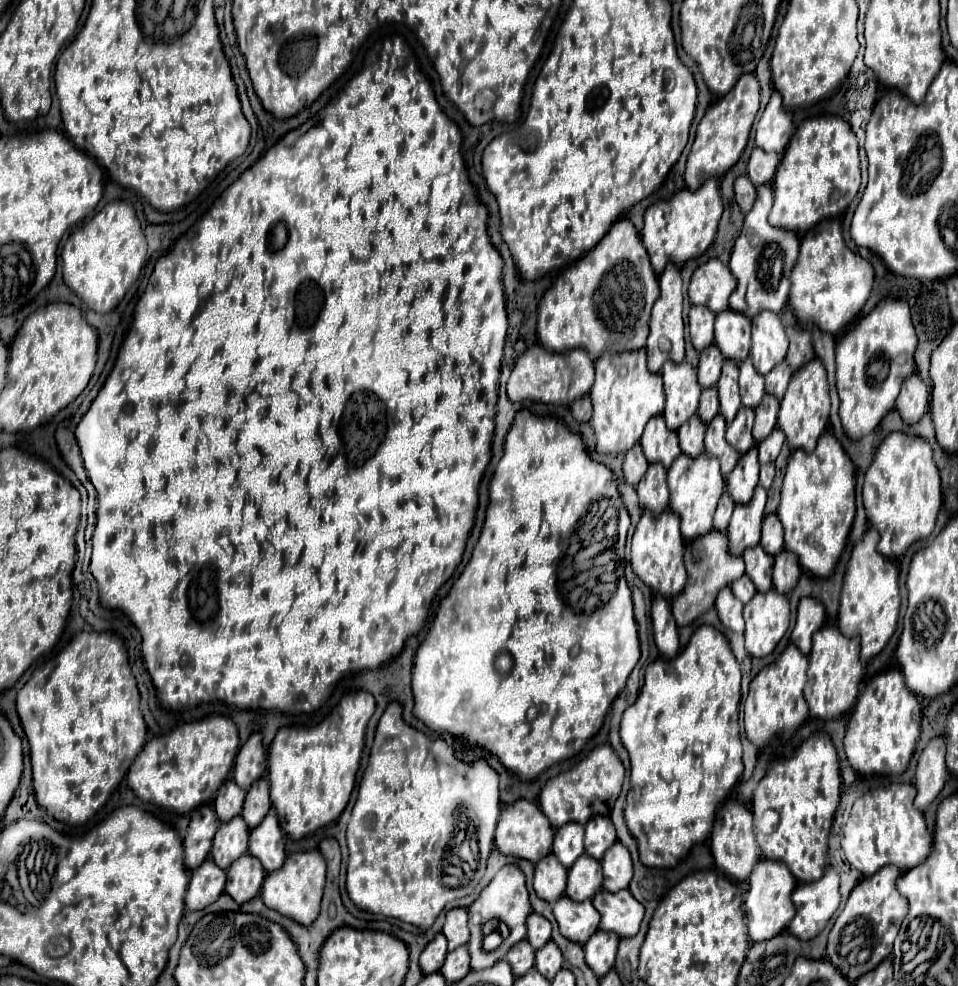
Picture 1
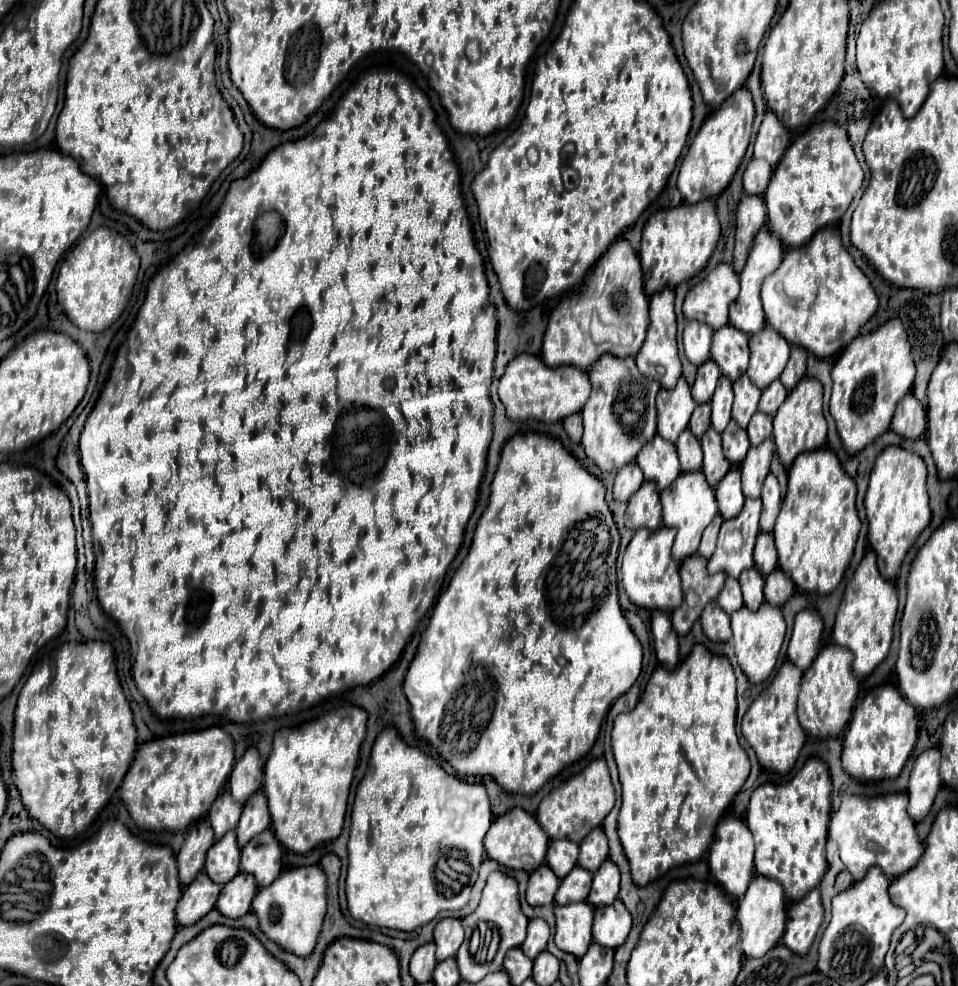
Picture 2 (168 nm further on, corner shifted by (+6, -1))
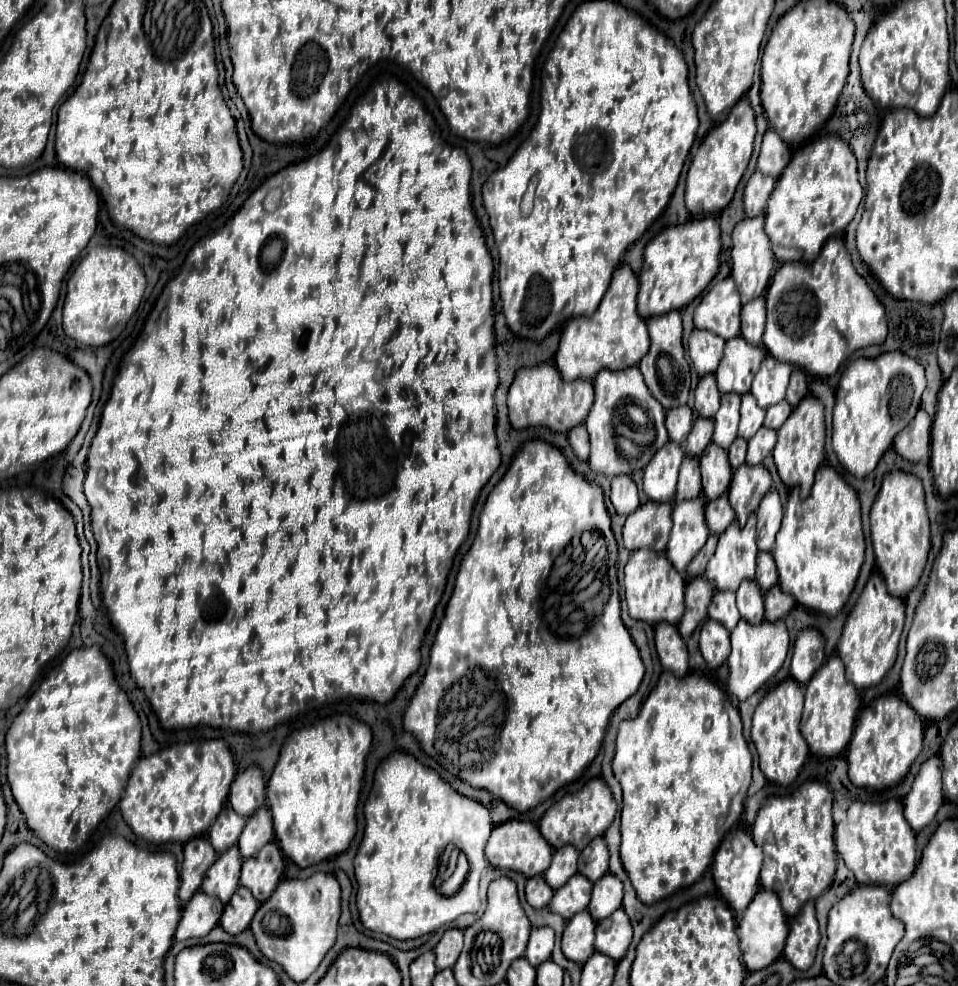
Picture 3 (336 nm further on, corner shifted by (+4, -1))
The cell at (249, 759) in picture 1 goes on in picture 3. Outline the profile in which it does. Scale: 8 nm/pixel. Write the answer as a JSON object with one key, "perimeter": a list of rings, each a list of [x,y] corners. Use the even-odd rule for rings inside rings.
{"perimeter":[[[252,766],[240,776],[236,776],[230,790],[230,806],[240,816],[250,818],[250,814],[254,814],[256,808],[262,808],[264,804],[266,804],[266,780],[262,772],[256,766]]]}

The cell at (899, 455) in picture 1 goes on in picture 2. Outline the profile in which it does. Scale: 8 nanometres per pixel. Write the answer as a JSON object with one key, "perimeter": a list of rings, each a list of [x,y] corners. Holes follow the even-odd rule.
{"perimeter":[[[900,446],[884,448],[884,452],[878,454],[874,468],[870,472],[864,508],[868,518],[868,542],[872,550],[878,554],[878,570],[886,580],[896,578],[908,548],[930,524],[928,500],[930,496],[926,488],[924,460],[920,460],[920,456]]]}

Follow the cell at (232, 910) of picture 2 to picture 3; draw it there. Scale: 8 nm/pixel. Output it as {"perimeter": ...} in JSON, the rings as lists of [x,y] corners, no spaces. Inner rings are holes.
{"perimeter":[[[240,886],[226,904],[224,914],[220,918],[220,926],[226,932],[232,932],[234,936],[250,926],[250,920],[256,914],[256,910],[258,910],[258,902],[254,902],[254,896],[250,896],[250,890]]]}

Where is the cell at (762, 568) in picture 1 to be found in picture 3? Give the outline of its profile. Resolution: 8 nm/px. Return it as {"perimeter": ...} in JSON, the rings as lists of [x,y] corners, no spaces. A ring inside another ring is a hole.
{"perimeter":[[[746,580],[746,584],[740,584],[736,592],[736,606],[742,620],[748,624],[760,624],[764,620],[764,598],[756,582]]]}

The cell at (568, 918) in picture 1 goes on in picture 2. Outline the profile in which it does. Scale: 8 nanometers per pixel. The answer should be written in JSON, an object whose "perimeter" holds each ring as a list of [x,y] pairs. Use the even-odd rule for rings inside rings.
{"perimeter":[[[588,902],[568,904],[564,908],[554,906],[556,936],[554,942],[560,950],[582,958],[592,942],[592,912]]]}

